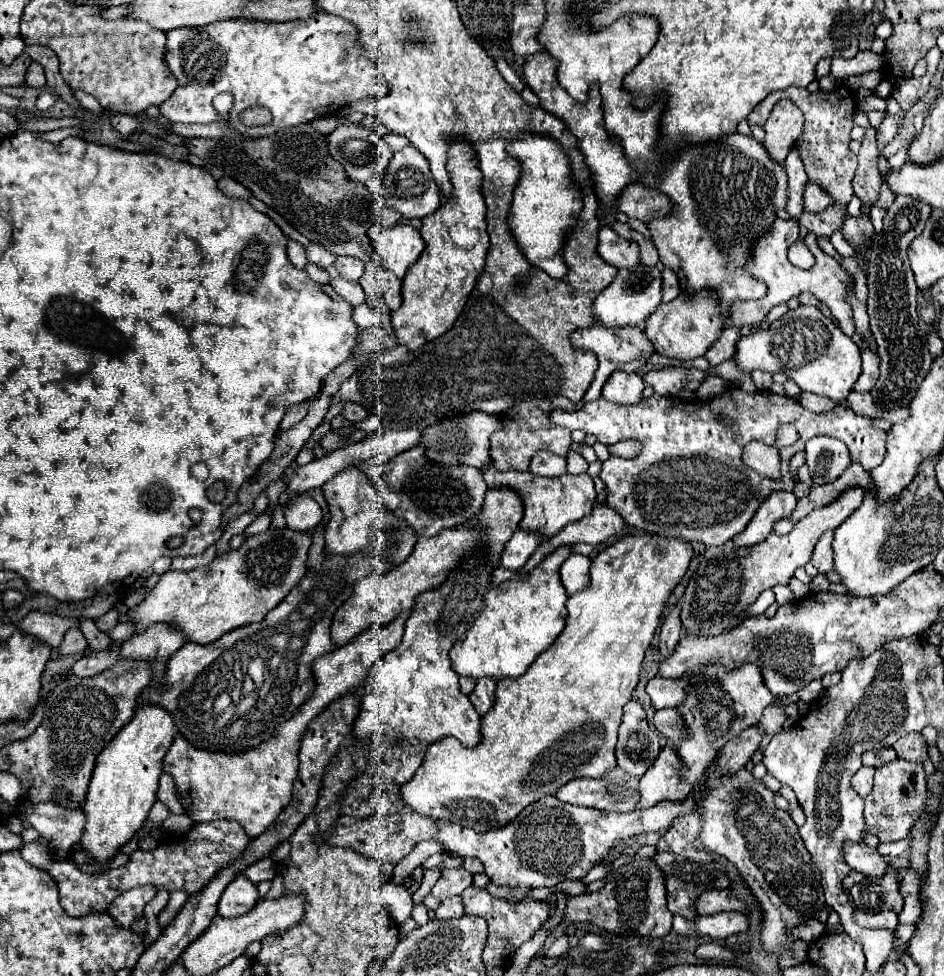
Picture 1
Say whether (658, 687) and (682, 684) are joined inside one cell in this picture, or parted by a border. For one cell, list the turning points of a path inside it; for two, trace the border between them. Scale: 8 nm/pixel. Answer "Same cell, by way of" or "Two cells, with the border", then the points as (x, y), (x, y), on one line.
Same cell, by way of (670, 686)

